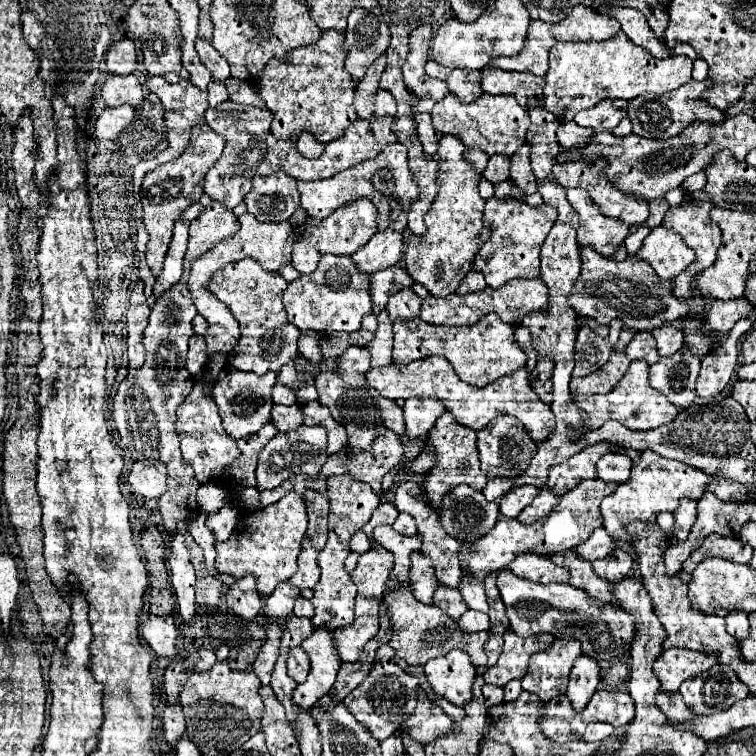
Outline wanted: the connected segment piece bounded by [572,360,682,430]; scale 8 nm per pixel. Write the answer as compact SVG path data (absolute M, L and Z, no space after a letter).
M632 362L630 368L626 370L624 378L612 388L612 392L604 394L604 396L588 396L588 398L580 398L580 396L572 396L572 402L584 410L590 418L588 428L596 430L600 428L606 420L616 420L622 426L630 428L630 430L652 430L658 428L662 424L670 424L680 412L680 406L674 406L664 394L658 394L658 390L654 390L649 384L649 364L648 362Z

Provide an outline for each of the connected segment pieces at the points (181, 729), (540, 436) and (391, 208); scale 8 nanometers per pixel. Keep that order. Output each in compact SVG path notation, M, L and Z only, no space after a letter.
M176 704L176 706L166 706L162 720L164 720L166 742L168 742L170 746L176 746L176 742L178 742L178 740L184 736L184 732L186 732L180 704Z
M430 356L430 358L418 360L418 362L410 362L410 364L388 364L382 368L370 368L364 376L366 376L368 384L372 388L376 388L380 392L380 396L384 396L388 400L406 400L406 398L412 398L418 394L434 396L444 402L446 410L452 412L462 426L468 426L472 430L486 428L490 424L490 420L498 414L510 414L510 416L516 416L524 424L524 428L528 430L532 440L540 444L540 442L546 442L556 428L556 418L554 418L550 406L540 402L538 396L534 394L534 390L530 388L526 366L518 368L516 372L512 372L508 376L498 378L496 382L492 382L486 388L476 388L476 386L462 382L454 374L454 368L450 366L450 362L446 362L446 358L438 358L438 356Z
M400 142L386 146L386 150L382 150L382 154L378 154L376 158L360 162L350 170L338 172L332 178L316 180L316 182L300 180L298 192L302 198L302 208L312 218L326 218L342 204L350 204L358 198L368 198L378 208L378 228L396 230L396 232L406 230L406 216L410 212L410 204L420 196L420 188L408 170L406 148Z

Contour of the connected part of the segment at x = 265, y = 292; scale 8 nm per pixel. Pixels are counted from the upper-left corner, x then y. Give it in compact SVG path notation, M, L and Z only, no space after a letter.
M244 258L234 264L226 264L220 270L220 282L218 272L208 282L208 290L228 306L228 310L234 314L234 318L240 324L240 340L234 346L234 350L228 356L228 364L236 370L246 370L254 374L266 374L266 372L280 372L282 366L286 366L290 360L298 356L298 334L300 330L288 322L286 310L282 304L282 292L286 290L288 282L280 274L270 274L254 262L254 258Z

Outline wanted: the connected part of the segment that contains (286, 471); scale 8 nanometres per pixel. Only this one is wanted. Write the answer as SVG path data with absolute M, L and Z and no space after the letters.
M298 426L296 430L278 432L258 454L258 466L256 466L256 488L272 490L280 486L284 480L296 474L304 476L318 476L320 468L324 466L328 454L326 454L326 430L322 426Z

